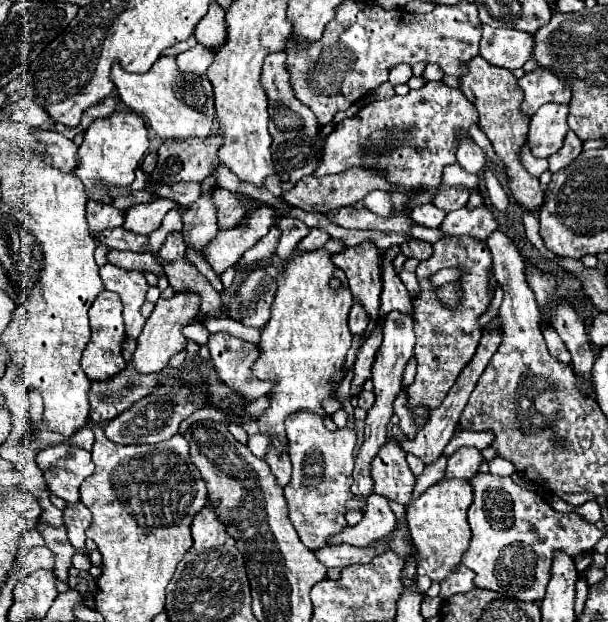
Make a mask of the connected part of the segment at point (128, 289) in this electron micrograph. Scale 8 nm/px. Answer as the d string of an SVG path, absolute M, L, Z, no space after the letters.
M105 263L101 267L101 279L105 283L105 289L119 293L123 301L123 319L125 319L127 337L139 337L141 325L145 323L145 317L139 313L139 309L149 289L145 273L135 269L123 271L123 269L117 269L115 265Z

